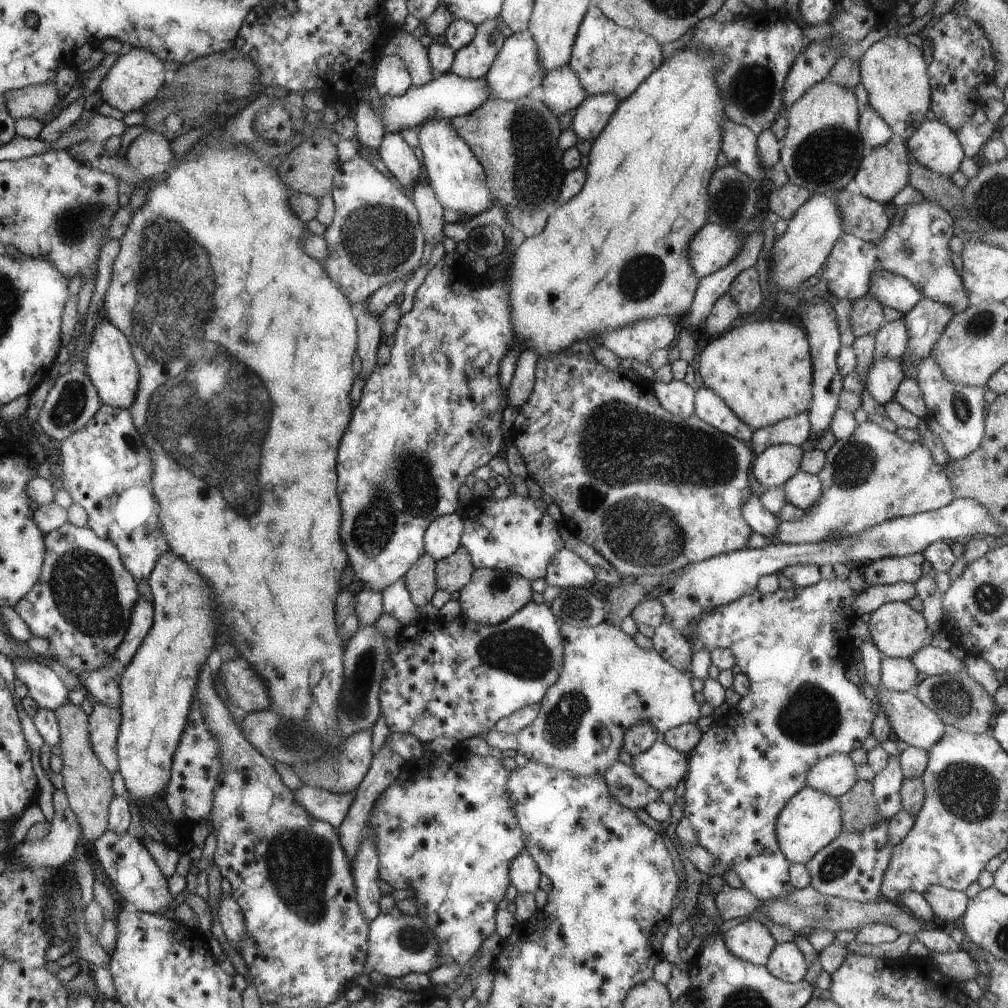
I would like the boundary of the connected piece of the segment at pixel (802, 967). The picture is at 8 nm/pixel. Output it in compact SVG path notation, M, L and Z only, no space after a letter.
M781 943L770 953L765 967L772 976L786 983L801 981L806 976L806 960L796 943Z

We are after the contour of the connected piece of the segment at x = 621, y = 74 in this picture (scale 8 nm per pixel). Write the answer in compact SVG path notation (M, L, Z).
M592 5L584 22L580 23L577 38L573 44L572 58L569 65L576 71L579 81L588 95L603 95L612 93L620 100L632 95L642 82L649 78L663 63L662 44L647 33L622 27L610 20L598 7Z

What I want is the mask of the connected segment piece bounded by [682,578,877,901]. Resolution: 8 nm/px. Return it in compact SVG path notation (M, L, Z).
M822 579L818 584L802 588L796 586L792 590L785 590L781 587L772 594L762 594L757 588L749 595L735 600L714 611L710 611L701 616L697 625L693 628L691 638L688 639L694 648L694 651L700 649L714 650L717 648L729 648L736 657L738 668L742 673L750 677L751 689L743 696L737 705L730 707L727 714L716 718L710 725L710 728L704 731L701 736L701 742L697 744L696 750L689 752L689 774L685 780L686 792L682 801L684 802L683 814L691 822L695 832L697 842L702 845L727 871L734 870L738 878L742 881L744 888L748 889L758 900L769 901L775 898L786 896L793 888L789 881L789 868L791 862L784 856L779 847L777 839L776 823L778 815L786 803L799 790L806 787L808 771L819 760L829 757L834 753L849 754L852 750L860 748L862 743L871 735L871 726L876 718L875 701L868 699L864 692L851 683L844 675L847 670L848 659L845 658L844 643L849 627L852 625L848 618L857 618L858 615L851 607L852 601L856 598L857 593L850 588L849 580L832 581Z

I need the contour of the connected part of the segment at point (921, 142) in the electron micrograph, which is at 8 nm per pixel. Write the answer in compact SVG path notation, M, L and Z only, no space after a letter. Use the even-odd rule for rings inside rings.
M926 118L917 128L917 131L906 140L906 146L909 156L914 161L918 161L922 166L935 173L949 177L960 168L960 164L965 157L956 133L944 123L940 123L938 119L929 121Z

